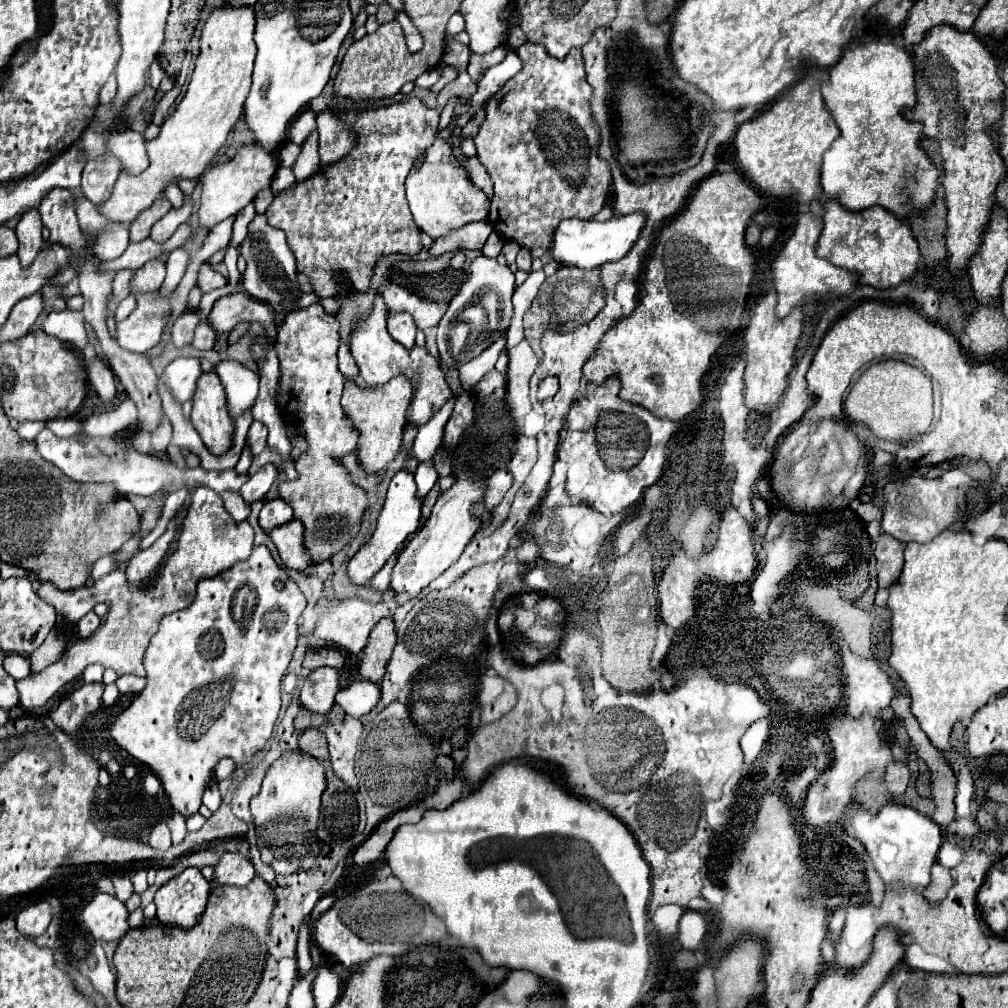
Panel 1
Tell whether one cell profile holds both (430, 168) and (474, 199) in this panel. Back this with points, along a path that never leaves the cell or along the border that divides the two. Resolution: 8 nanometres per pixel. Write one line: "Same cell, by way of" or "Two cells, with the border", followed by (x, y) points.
Same cell, by way of (437, 168)

